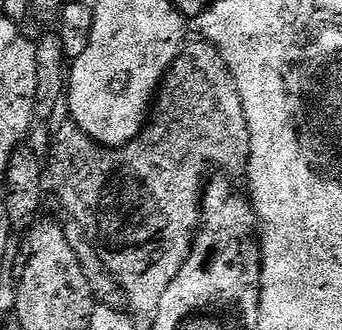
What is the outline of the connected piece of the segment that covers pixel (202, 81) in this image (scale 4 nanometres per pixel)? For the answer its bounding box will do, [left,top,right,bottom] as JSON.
[48,38,250,313]

